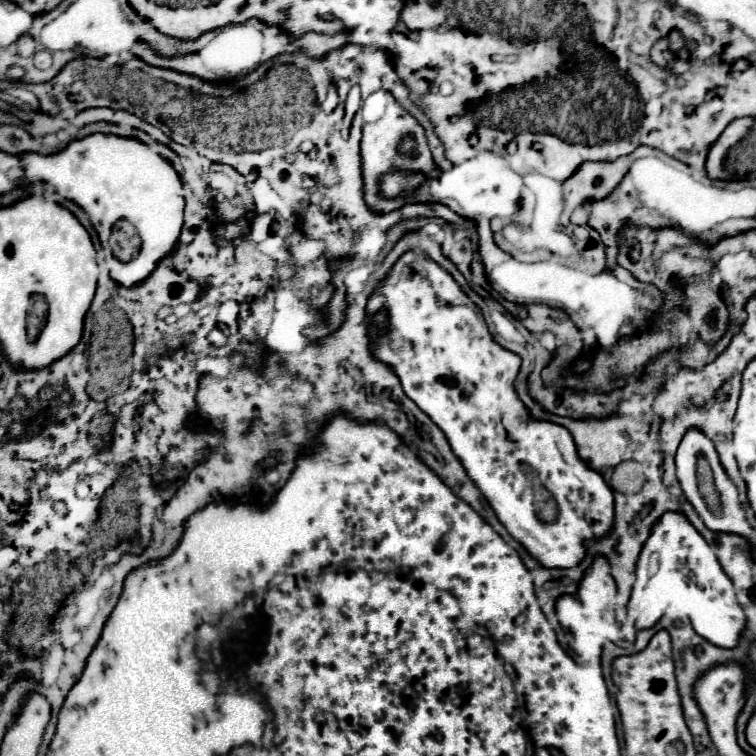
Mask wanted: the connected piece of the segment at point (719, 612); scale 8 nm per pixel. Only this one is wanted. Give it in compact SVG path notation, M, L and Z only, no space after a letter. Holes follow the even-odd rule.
M664 513L652 527L652 533L636 563L636 583L628 603L628 619L636 629L654 627L668 609L670 593L678 593L680 589L685 597L684 614L692 621L694 631L716 647L734 649L746 627L746 617L736 601L732 581L724 573L712 547L688 523L688 519L682 513ZM654 557L658 559L658 569L652 567Z

